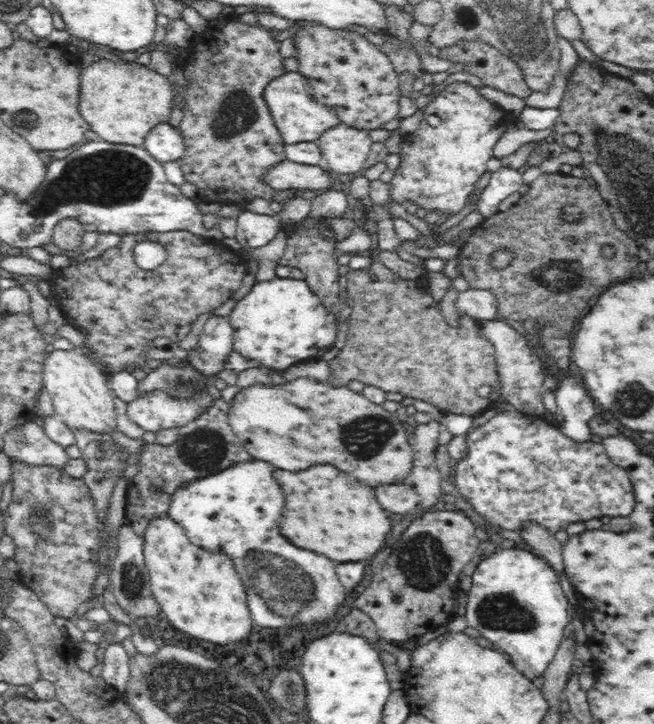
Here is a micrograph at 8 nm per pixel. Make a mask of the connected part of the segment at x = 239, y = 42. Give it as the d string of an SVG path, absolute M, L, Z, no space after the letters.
M238 18L226 19L223 21L221 27L218 26L208 26L206 29L199 33L195 33L190 40L190 46L186 46L183 55L186 56L185 52L189 52L191 57L187 60L183 60L179 66L179 71L182 72L182 78L185 90L181 95L181 105L183 107L183 120L178 128L181 131L181 136L183 137L185 143L185 151L183 155L176 160L178 166L180 166L185 182L192 184L200 192L204 192L206 196L212 194L214 198L218 198L221 206L227 202L234 203L247 203L251 202L257 198L261 198L266 201L273 201L276 191L272 186L266 183L264 176L274 168L274 166L284 159L286 159L286 153L284 152L285 145L282 142L282 137L280 137L280 131L276 129L275 122L273 121L271 114L268 110L267 103L264 101L264 92L266 86L274 81L274 78L279 78L282 74L287 74L286 66L284 66L285 57L282 56L280 52L280 46L282 41L274 37L274 31L262 25L252 25L244 21L240 21Z

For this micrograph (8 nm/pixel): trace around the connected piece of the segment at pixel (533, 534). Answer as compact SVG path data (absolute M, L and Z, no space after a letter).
M528 524L526 533L518 535L520 539L530 548L538 551L543 560L555 571L564 573L562 563L562 545L553 534L547 532L546 528L538 524Z

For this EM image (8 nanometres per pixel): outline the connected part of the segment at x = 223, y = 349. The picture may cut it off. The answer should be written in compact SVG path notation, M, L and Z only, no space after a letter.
M210 317L202 327L196 347L187 352L186 358L198 373L219 383L215 376L226 370L224 364L234 351L230 321L227 317Z

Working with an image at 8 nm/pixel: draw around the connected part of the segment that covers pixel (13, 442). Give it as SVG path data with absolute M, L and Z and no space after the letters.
M34 421L6 432L1 451L11 461L29 463L32 466L56 467L69 459L63 446L50 440L43 428Z

